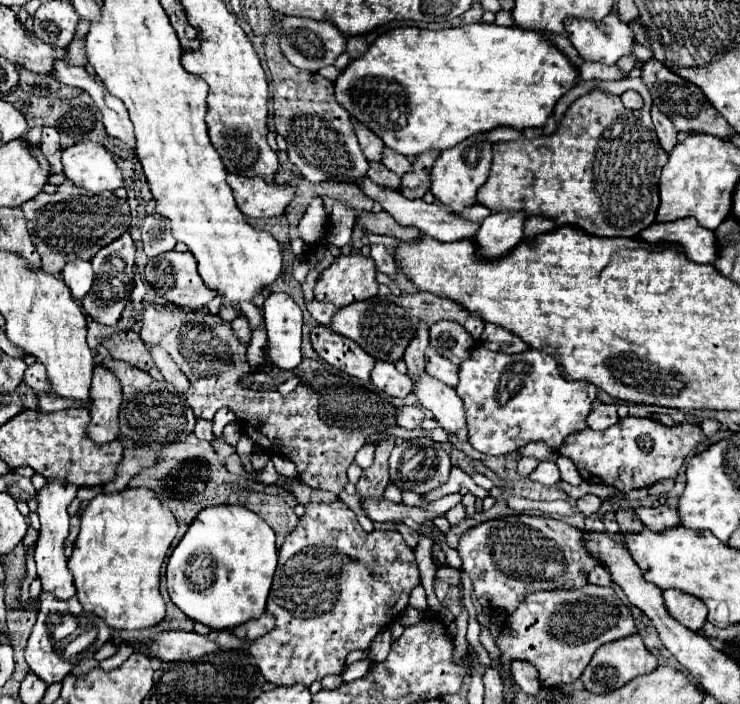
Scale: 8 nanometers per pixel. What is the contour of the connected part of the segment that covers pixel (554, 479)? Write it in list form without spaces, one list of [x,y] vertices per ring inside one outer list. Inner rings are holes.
[[[542,461],[534,473],[530,473],[530,479],[532,481],[538,481],[538,483],[544,483],[544,485],[556,485],[560,481],[560,471],[556,467],[556,463],[550,463],[550,461]]]

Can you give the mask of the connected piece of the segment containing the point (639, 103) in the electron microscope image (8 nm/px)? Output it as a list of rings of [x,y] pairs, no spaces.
[[[626,91],[626,93],[622,93],[620,99],[622,99],[626,109],[642,109],[644,107],[644,101],[642,101],[638,91]]]

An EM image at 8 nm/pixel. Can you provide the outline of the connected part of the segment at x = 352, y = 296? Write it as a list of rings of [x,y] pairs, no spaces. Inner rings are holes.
[[[358,253],[340,255],[316,281],[318,301],[330,301],[336,307],[372,299],[378,293],[376,265],[372,257]]]

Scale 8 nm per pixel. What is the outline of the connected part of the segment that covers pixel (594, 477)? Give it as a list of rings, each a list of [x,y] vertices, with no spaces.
[[[628,415],[604,431],[592,431],[586,427],[580,433],[572,433],[572,437],[566,437],[558,453],[576,465],[584,481],[614,485],[616,489],[630,493],[632,489],[650,487],[662,479],[676,477],[684,459],[704,441],[706,435],[698,425],[686,423],[666,427],[654,419]]]

